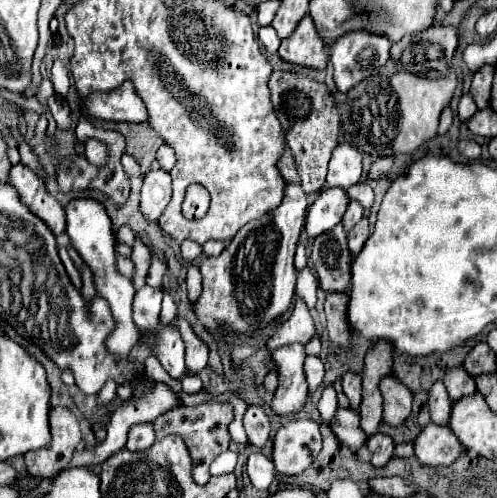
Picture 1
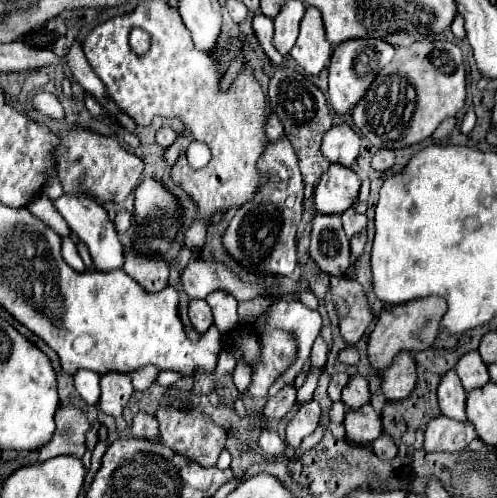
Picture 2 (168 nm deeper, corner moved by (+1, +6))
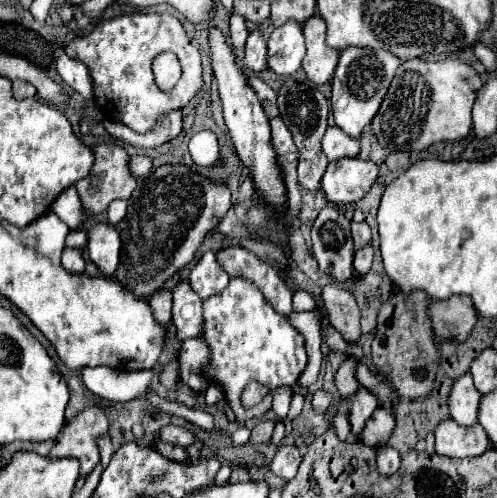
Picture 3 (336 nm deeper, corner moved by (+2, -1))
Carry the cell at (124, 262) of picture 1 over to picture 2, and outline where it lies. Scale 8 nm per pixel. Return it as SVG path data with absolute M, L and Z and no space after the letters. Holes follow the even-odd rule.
M127 250L123 269L149 292L157 292L167 286L169 266L157 256L137 256L137 252Z

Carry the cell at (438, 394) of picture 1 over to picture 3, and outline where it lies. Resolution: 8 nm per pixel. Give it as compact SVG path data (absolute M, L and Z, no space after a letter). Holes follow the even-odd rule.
M466 373L456 379L452 393L450 393L450 415L458 425L470 427L478 421L478 407L480 407L480 391L476 391L472 375Z

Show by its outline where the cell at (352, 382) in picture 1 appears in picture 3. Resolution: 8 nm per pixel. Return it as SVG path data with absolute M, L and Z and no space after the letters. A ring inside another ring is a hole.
M360 387L356 393L354 393L354 397L352 397L352 401L350 401L350 423L352 423L352 433L358 437L360 435L360 431L364 429L364 425L366 425L366 421L370 419L370 415L374 413L374 409L378 407L378 399L376 399L376 395L372 395L368 389L364 389L364 387Z

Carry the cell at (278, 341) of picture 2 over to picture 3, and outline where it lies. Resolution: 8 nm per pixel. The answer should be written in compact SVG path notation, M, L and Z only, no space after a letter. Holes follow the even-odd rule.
M232 277L228 287L202 303L202 331L200 339L210 349L210 361L204 369L206 377L212 383L218 383L224 389L224 395L236 413L238 421L248 421L254 417L262 417L270 411L272 395L266 395L262 403L252 409L244 409L240 403L240 395L250 379L264 383L270 391L276 387L292 387L296 385L300 373L306 367L306 349L304 337L290 325L288 317L276 313L272 305L264 299L262 291L250 281Z

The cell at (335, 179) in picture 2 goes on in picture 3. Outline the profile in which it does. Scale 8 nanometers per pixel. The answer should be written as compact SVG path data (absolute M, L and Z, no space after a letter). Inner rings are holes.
M346 157L328 165L322 177L322 189L330 203L356 203L362 199L378 177L378 165L360 159L360 157Z

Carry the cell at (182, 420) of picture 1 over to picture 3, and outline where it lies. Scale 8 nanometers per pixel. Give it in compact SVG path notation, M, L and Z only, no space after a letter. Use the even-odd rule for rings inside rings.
M166 425L160 429L160 435L158 435L162 441L166 443L172 443L172 445L180 445L180 447L190 447L196 443L196 437L184 429L184 427L176 427L176 425Z

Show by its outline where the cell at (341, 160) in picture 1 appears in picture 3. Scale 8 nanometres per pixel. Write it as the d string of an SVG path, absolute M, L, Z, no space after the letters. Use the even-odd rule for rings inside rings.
M332 125L326 129L326 135L322 139L322 149L328 161L338 161L342 157L356 157L360 151L360 141L354 137L348 137L340 127Z

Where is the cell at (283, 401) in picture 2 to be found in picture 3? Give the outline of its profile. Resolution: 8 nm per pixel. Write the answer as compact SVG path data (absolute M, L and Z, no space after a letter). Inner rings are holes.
M258 421L252 429L252 435L250 435L248 443L252 443L252 445L268 443L270 437L272 437L272 431L274 431L274 421Z

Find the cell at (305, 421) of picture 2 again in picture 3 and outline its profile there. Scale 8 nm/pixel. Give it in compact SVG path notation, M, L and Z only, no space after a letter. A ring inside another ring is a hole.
M318 389L314 395L312 395L312 407L316 413L326 413L330 407L334 405L334 397L324 391L324 389Z

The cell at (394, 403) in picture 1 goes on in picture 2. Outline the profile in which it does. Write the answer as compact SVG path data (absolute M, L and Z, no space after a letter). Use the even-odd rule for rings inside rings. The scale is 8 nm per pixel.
M401 352L393 358L391 368L383 374L381 390L389 402L397 402L409 398L409 394L415 388L415 382L417 382L415 360L409 352Z

